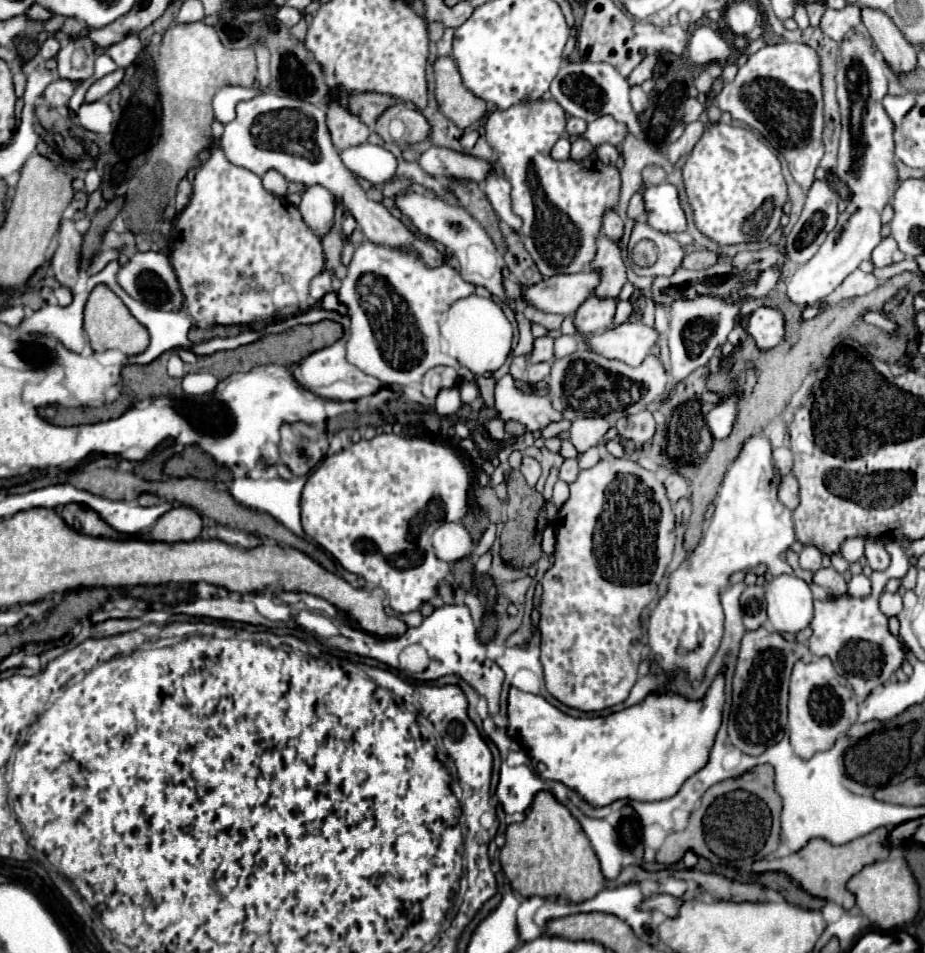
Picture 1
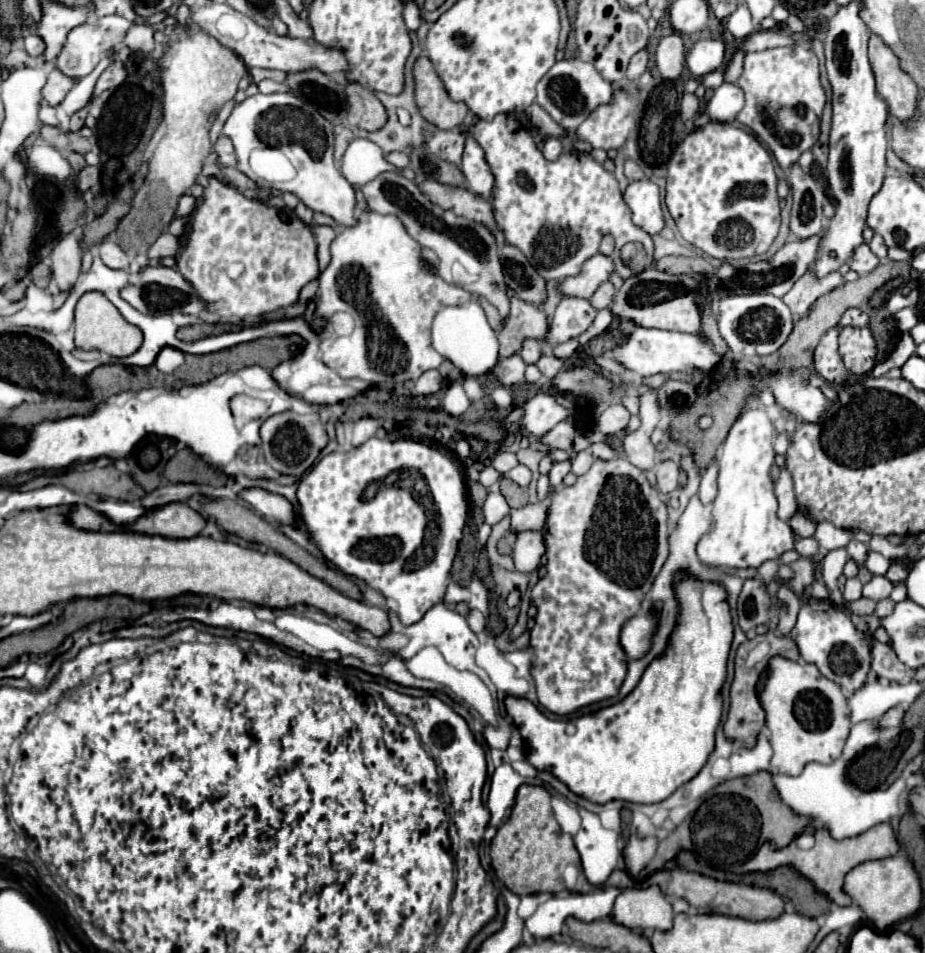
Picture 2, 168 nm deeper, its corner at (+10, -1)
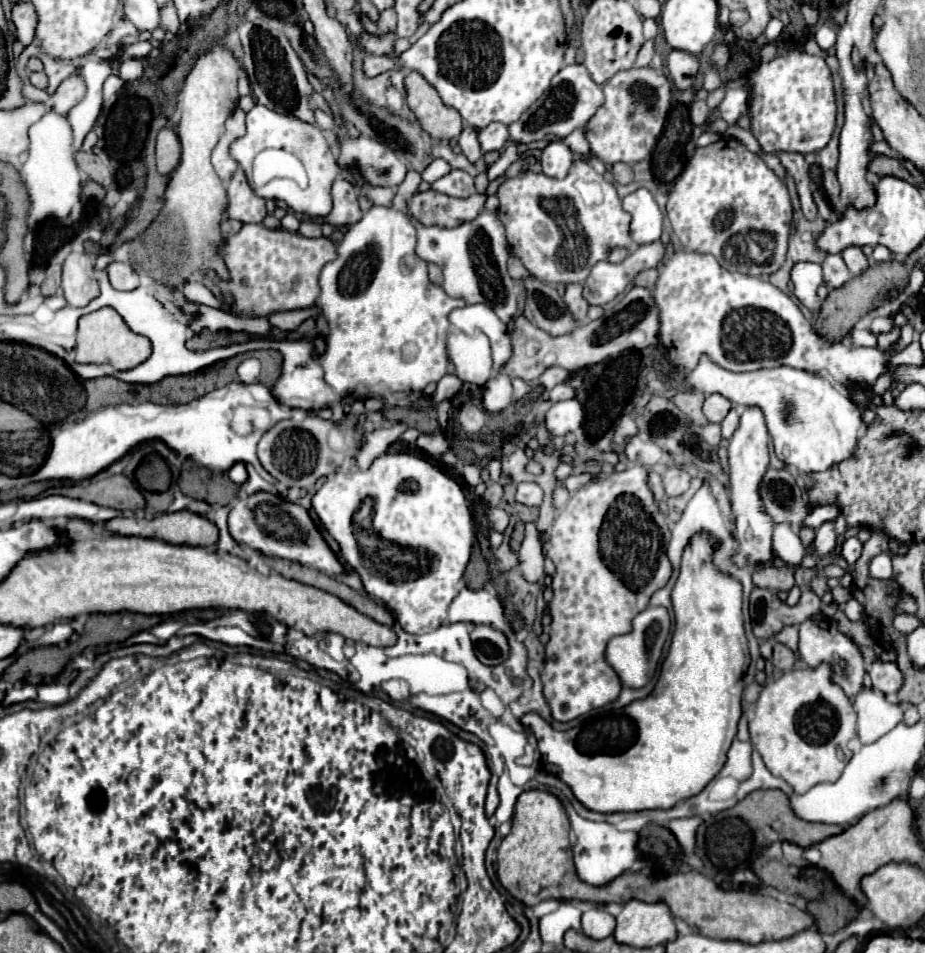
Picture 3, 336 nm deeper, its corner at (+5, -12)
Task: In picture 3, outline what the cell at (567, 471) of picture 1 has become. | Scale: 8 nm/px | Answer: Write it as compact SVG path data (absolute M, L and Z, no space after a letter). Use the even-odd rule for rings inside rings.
M574 473L574 475L570 475L570 477L566 479L564 485L566 485L566 489L568 489L570 493L576 493L580 487L584 487L586 483L590 483L592 479L594 479L594 477L592 477L590 473L578 473L578 475Z

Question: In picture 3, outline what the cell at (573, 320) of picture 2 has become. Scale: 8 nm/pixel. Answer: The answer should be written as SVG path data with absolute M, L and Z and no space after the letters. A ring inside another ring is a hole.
M568 285L566 287L566 295L564 295L564 303L566 307L570 309L572 317L582 323L586 319L586 313L588 313L588 303L586 299L582 297L582 285Z

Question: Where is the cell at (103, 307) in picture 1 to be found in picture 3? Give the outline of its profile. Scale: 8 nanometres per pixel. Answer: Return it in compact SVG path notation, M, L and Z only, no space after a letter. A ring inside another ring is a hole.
M102 307L94 313L82 315L78 323L78 341L76 341L76 361L78 363L108 363L118 371L134 369L142 361L146 361L152 353L152 345L146 337L130 331L130 327L122 321L116 309Z

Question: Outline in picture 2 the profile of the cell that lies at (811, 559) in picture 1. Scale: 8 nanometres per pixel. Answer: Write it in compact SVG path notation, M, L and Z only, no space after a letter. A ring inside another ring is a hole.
M811 536L811 538L801 538L797 544L795 544L795 550L803 556L803 558L809 558L809 560L813 560L813 558L817 558L819 556L819 544L817 544L817 540Z

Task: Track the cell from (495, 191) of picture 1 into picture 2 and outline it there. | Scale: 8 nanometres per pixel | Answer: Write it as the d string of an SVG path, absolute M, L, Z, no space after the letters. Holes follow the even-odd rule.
M469 134L465 138L465 152L463 152L461 170L467 178L467 188L489 200L493 194L493 182L495 180L493 180L493 174L485 162L485 154L483 154L481 146Z

